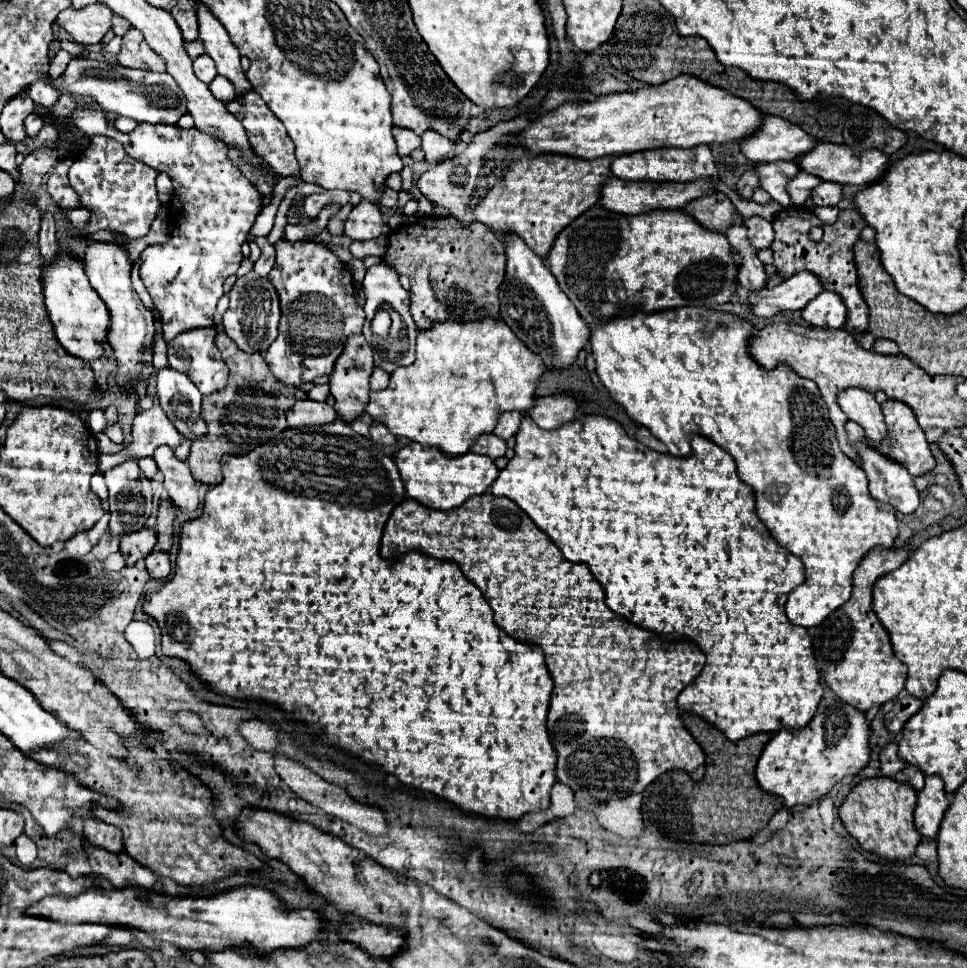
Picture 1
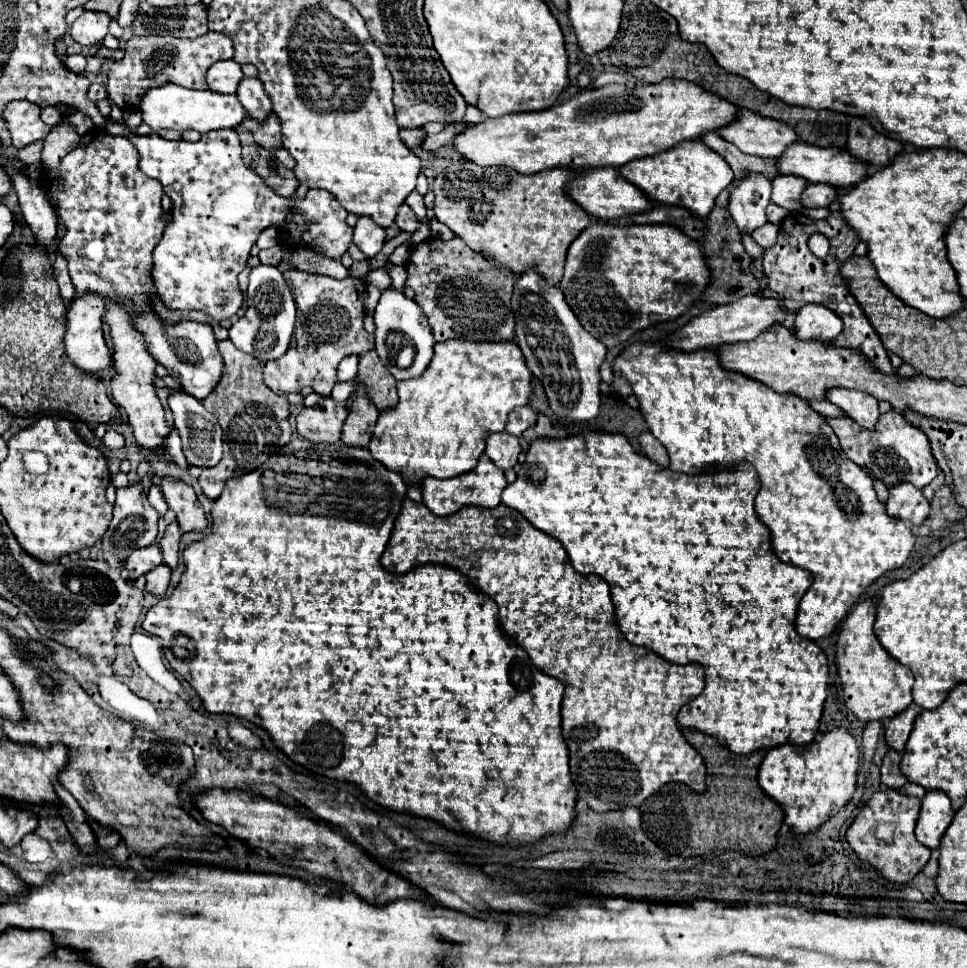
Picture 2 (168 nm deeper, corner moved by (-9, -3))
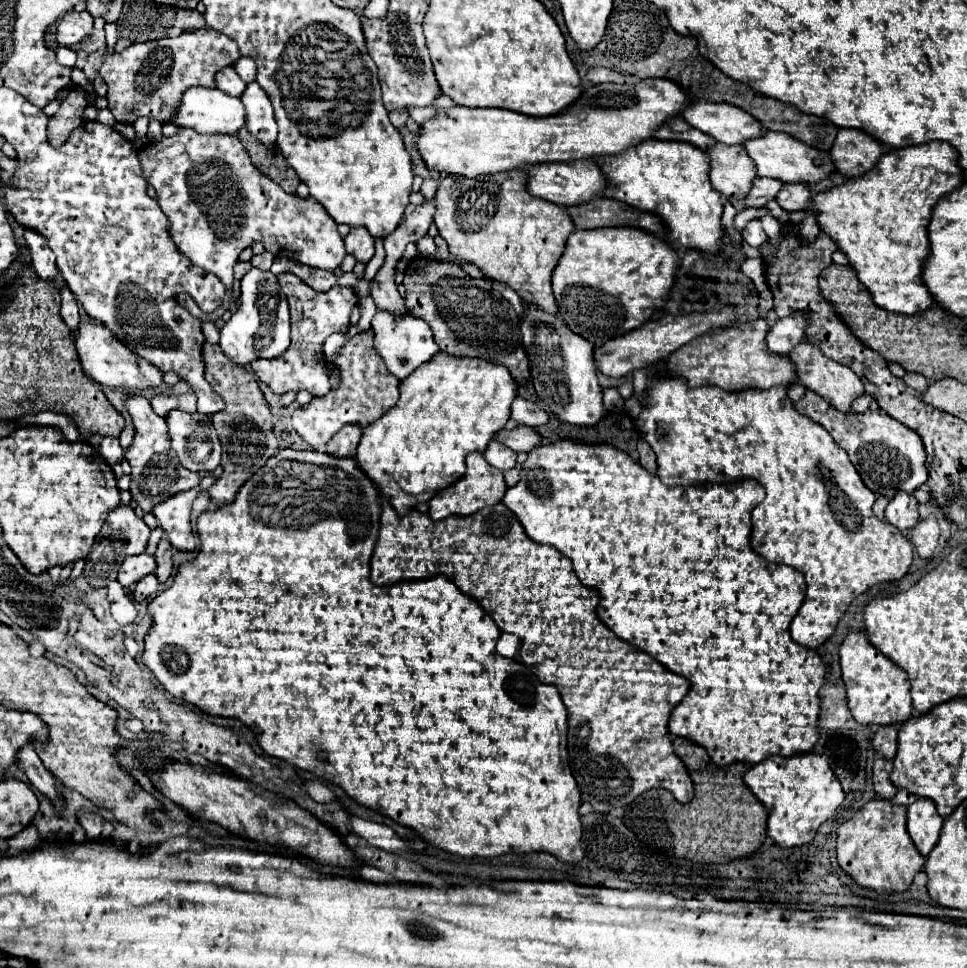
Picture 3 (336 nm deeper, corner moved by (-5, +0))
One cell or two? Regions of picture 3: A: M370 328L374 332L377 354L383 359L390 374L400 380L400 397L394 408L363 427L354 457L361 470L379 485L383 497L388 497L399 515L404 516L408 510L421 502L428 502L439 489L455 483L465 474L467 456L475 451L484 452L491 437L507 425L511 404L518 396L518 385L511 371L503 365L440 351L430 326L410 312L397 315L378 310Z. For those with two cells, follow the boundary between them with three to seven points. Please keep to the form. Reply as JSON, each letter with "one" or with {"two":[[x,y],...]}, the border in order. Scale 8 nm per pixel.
{"A":{"two":[[439,351],[419,366],[400,381]]}}

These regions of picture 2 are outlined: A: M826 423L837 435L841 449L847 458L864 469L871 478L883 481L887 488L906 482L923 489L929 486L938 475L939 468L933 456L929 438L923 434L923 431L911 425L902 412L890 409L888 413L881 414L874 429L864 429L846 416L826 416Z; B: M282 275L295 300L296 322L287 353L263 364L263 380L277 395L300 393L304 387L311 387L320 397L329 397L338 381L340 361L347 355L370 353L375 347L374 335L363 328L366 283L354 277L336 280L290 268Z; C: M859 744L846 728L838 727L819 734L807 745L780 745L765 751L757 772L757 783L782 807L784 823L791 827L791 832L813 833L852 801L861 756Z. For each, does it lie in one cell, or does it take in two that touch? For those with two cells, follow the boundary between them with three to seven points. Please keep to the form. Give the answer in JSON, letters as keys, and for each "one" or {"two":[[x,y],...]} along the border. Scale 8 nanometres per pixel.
{"A":"one","B":"one","C":"one"}

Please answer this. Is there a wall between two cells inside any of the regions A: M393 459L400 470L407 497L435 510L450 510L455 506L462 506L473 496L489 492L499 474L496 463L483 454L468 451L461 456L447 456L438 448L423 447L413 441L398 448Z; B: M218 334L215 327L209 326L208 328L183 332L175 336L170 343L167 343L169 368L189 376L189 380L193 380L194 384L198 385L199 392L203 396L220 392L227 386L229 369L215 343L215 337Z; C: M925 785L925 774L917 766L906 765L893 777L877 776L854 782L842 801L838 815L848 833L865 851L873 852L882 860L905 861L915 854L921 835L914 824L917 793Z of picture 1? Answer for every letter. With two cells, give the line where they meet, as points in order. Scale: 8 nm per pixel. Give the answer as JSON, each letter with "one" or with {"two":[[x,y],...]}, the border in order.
{"A":"one","B":"one","C":{"two":[[892,777],[899,781],[907,782],[917,792]]}}

